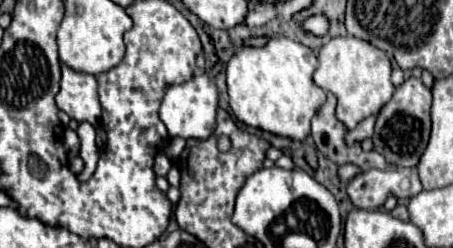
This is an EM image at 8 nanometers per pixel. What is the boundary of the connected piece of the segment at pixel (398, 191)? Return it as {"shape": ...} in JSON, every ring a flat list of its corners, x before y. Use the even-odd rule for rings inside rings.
{"shape":[[417,168,401,170,367,170,359,172,347,182,347,196,355,208,375,210,381,208,389,196,395,198,413,198,423,190,417,176]]}

